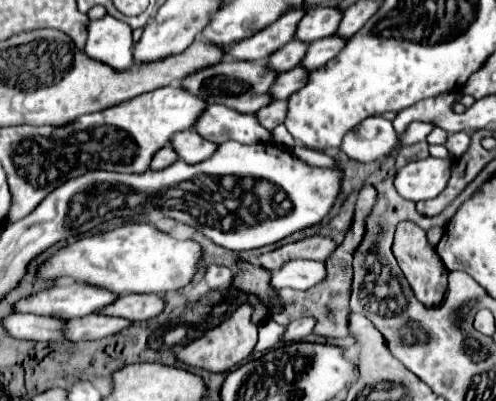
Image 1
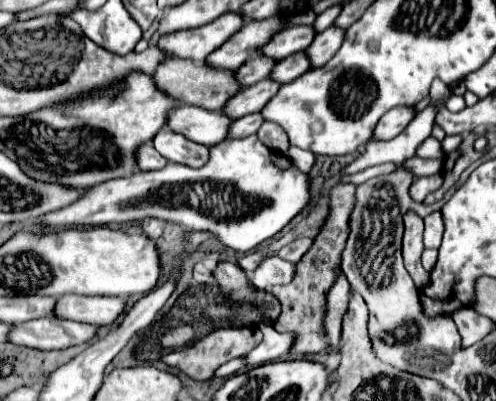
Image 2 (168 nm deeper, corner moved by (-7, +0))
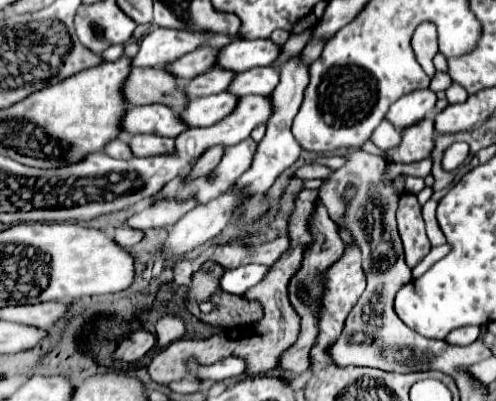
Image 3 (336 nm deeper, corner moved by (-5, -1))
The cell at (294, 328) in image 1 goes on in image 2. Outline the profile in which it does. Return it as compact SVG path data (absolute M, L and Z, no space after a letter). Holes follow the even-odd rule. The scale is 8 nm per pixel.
M262 322L260 328L262 328L262 334L264 334L264 340L252 352L248 352L244 356L248 368L256 368L256 366L284 358L290 350L292 342L294 342L294 334L276 332L272 328L272 324L268 324L268 322Z

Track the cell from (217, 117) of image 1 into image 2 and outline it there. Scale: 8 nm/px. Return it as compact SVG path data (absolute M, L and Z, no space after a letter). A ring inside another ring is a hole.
M176 106L168 114L166 126L192 142L214 146L226 138L230 122L232 120L222 112L208 112L204 108L194 106Z

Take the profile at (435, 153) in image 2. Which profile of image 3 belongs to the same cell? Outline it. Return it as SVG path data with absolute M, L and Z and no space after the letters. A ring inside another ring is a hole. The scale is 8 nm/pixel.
M422 119L412 129L402 131L402 145L398 149L386 151L392 163L416 163L420 159L430 157L436 141L436 129L432 119Z

